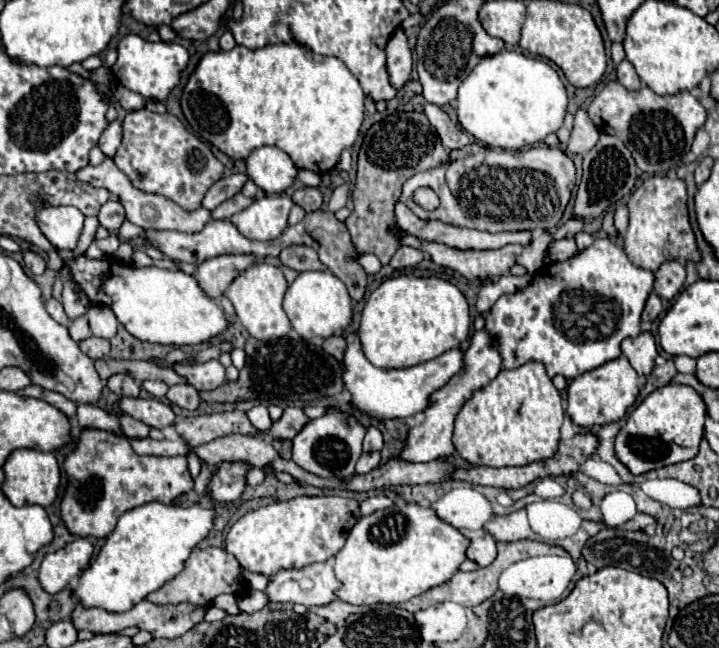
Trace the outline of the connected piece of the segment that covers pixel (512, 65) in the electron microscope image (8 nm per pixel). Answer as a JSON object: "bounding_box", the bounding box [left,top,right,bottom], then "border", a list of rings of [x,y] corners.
{"bounding_box":[456,50,566,150],"border":[[[504,50],[480,60],[466,76],[458,88],[456,114],[460,126],[480,142],[492,148],[520,150],[556,132],[562,126],[566,106],[566,90],[550,64],[520,52]]]}

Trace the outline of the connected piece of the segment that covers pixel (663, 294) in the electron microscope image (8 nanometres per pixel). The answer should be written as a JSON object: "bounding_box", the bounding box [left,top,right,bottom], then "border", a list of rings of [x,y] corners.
{"bounding_box":[654,260,686,300],"border":[[[666,260],[656,270],[654,294],[658,294],[662,300],[672,300],[680,292],[684,280],[686,280],[684,264],[680,264],[678,260]]]}

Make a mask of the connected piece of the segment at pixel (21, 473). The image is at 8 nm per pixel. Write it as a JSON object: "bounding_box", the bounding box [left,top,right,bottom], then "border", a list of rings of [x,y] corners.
{"bounding_box":[2,448,60,506],"border":[[[20,448],[8,456],[2,470],[6,474],[2,492],[14,506],[26,506],[26,504],[48,506],[54,502],[56,490],[60,484],[60,470],[58,470],[58,462],[56,462],[54,454],[32,450],[32,448]]]}

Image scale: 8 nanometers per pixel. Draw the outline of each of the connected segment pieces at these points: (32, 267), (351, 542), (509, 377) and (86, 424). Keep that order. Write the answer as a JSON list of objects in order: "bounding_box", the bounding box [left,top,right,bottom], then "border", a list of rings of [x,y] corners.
[{"bounding_box":[24,252,46,274],"border":[[[24,252],[24,264],[32,274],[42,274],[46,270],[44,258],[40,258],[36,252]]]},{"bounding_box":[334,504,468,606],"border":[[[404,504],[378,510],[370,516],[362,516],[356,526],[350,530],[344,548],[334,556],[334,572],[342,586],[336,590],[336,598],[354,606],[372,606],[372,604],[400,604],[406,602],[442,582],[446,582],[458,566],[466,560],[468,538],[452,528],[448,522],[440,520],[430,506]]]},{"bounding_box":[452,362,562,466],"border":[[[528,362],[514,370],[500,370],[490,384],[464,402],[454,420],[452,442],[456,452],[474,466],[524,466],[556,452],[562,420],[562,396],[548,378],[544,364]]]},{"bounding_box":[76,404,122,434],"border":[[[78,404],[76,420],[82,428],[98,428],[98,430],[122,434],[118,416],[112,416],[106,410],[102,410],[100,406],[94,406],[94,404]]]}]

